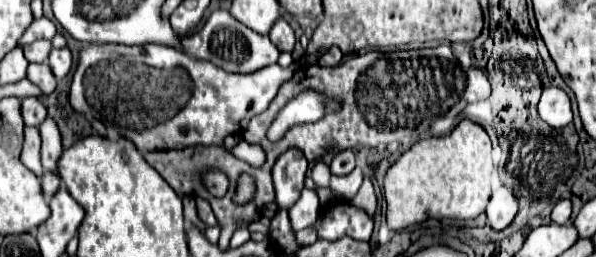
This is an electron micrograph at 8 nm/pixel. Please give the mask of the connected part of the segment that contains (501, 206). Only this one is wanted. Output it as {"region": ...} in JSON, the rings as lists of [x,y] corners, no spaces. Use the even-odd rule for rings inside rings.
{"region":[[[499,187],[487,205],[487,219],[493,231],[503,231],[517,215],[517,197],[513,189]]]}

